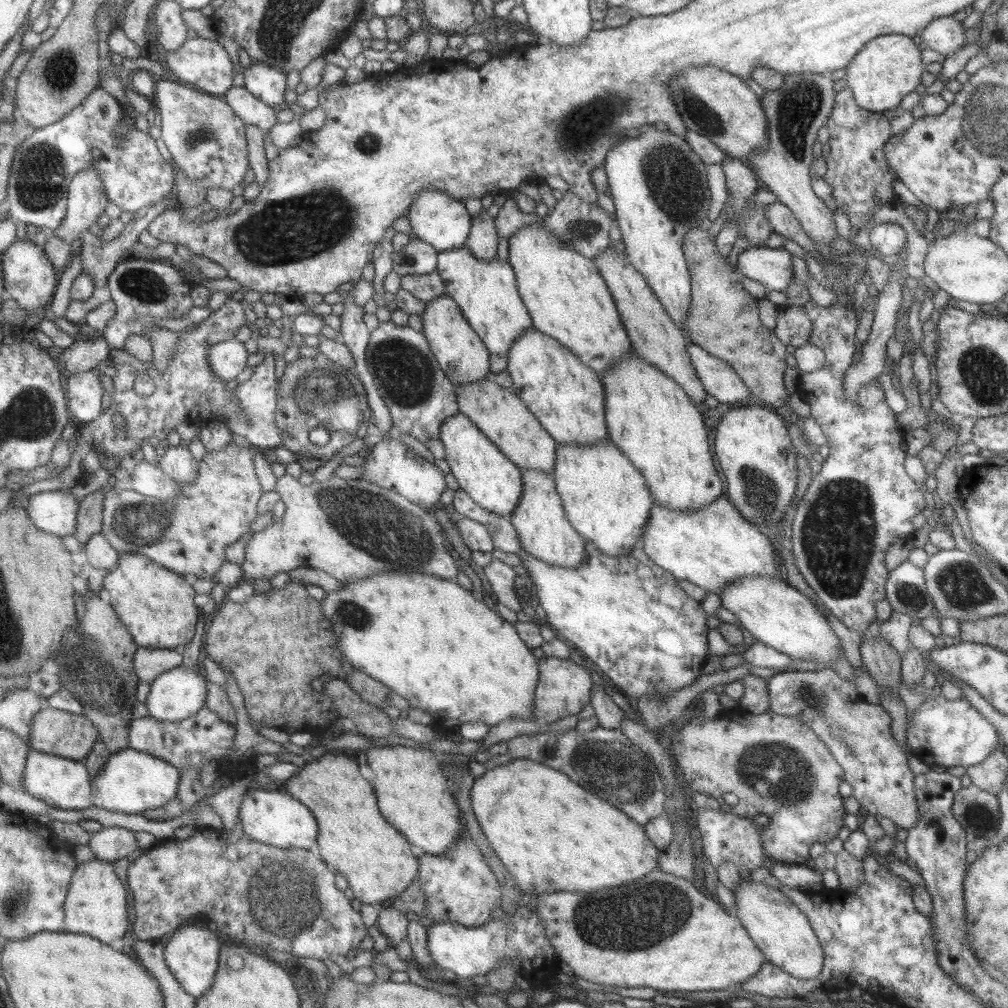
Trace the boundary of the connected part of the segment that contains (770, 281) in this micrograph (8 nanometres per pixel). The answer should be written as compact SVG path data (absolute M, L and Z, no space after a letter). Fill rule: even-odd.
M747 247L737 254L736 269L743 276L756 280L766 291L781 291L793 276L789 253L783 247Z

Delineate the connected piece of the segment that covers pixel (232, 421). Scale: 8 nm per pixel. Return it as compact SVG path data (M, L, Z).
M266 353L265 358L255 366L254 373L248 381L244 381L236 388L236 395L242 405L243 415L233 415L227 419L231 430L244 437L251 446L267 448L269 451L285 445L281 426L278 425L278 399L280 381L275 376L275 353Z

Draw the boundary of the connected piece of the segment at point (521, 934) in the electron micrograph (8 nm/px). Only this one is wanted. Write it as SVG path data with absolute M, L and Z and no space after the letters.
M519 905L509 919L489 920L482 926L473 928L453 922L430 924L427 930L427 953L434 967L455 973L457 978L469 983L474 976L482 977L499 966L501 961L509 961L514 974L519 974L537 988L547 988L547 978L559 972L559 958L555 949L545 937L543 921L536 910Z

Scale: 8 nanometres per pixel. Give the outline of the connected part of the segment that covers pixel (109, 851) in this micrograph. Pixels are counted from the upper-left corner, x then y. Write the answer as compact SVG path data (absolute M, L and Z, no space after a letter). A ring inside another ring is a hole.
M104 827L92 833L89 847L96 858L108 863L125 858L140 848L136 832L121 827Z

